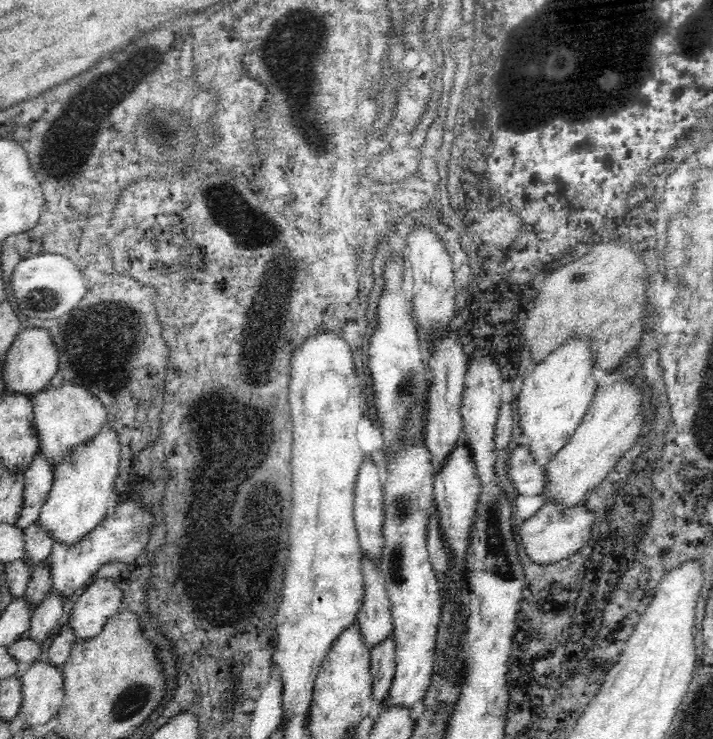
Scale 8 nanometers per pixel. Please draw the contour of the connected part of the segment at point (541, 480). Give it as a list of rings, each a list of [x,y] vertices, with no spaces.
[[[518,445],[511,449],[510,456],[506,460],[506,474],[512,486],[520,496],[542,494],[548,486],[548,475],[544,474],[546,465],[534,462],[526,445]]]

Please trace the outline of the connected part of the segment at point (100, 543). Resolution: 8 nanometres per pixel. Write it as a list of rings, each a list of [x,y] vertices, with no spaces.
[[[122,502],[112,516],[118,518],[108,518],[104,522],[99,522],[88,533],[84,533],[78,541],[73,543],[54,542],[52,552],[49,556],[49,567],[51,570],[53,592],[64,593],[70,596],[78,588],[87,586],[90,577],[94,576],[104,564],[113,561],[120,561],[126,564],[132,564],[134,559],[142,552],[142,548],[148,542],[148,530],[154,522],[152,514],[142,512],[140,502]]]

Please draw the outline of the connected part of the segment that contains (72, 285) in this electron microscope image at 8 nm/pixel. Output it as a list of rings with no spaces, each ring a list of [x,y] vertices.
[[[38,254],[22,258],[15,266],[10,280],[20,312],[30,318],[60,318],[73,310],[86,294],[84,273],[68,258],[58,254]]]

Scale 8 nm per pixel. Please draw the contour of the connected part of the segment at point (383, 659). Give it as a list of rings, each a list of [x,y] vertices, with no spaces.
[[[393,637],[385,638],[371,648],[371,673],[373,680],[373,698],[382,704],[388,696],[395,673],[395,642]]]

